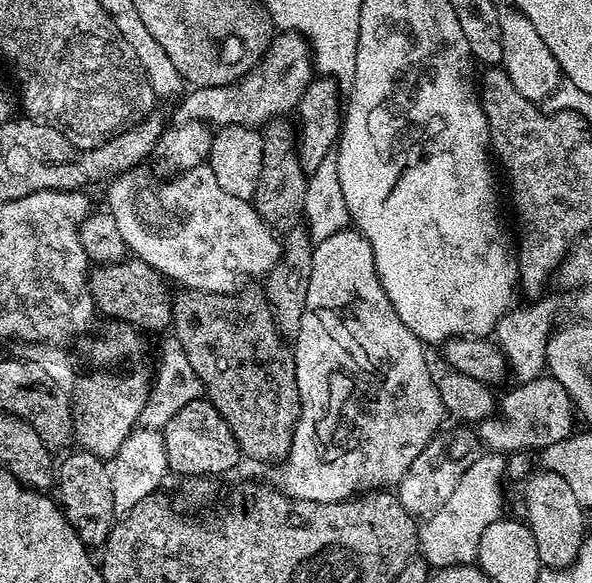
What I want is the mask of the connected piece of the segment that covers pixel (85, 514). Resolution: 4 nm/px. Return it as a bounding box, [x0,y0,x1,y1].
[57,448,117,548]

